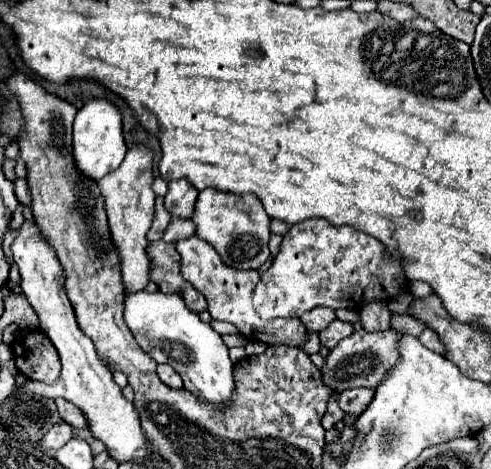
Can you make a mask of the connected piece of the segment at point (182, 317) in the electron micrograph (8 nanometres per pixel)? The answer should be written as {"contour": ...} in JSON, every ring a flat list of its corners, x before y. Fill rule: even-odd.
{"contour":[[133,292,125,296,125,312,123,312,127,328,133,332,137,344,149,354,155,362,167,362,179,372,183,384,195,396,203,396,213,404,227,404,231,400,231,392,235,388,233,378,234,364,229,357,229,349,221,336,205,324,199,314,191,312,179,294,163,294,163,292]]}

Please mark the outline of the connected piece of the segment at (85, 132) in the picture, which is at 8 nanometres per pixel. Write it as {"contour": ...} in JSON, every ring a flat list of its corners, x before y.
{"contour":[[89,98,85,106,77,112,73,122,73,156,79,164,79,170,99,180,123,162,125,152,127,146,123,140,123,122,119,108,105,98]]}

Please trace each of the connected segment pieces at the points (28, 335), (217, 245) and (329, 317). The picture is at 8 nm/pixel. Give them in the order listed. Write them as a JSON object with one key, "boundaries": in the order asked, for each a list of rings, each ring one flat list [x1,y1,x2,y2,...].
{"boundaries":[[[41,328,19,330,11,350,17,360,17,368,31,380,52,384,59,378,61,362,59,354,47,334]],[[211,188,201,190,195,212,191,216,195,224,195,234,209,242,221,256,221,260,237,270,259,268,269,256,269,222,271,218,259,204,255,196,235,196,227,192,215,192]],[[313,308,301,316,301,322,307,326,307,330,321,332,335,320,335,312,331,308]]]}

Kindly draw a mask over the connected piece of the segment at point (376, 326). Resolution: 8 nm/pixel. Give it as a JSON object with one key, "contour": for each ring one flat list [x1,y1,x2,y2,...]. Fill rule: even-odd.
{"contour":[[373,300,365,304,361,310,361,324,363,330,389,330,391,328,391,312,385,300]]}

